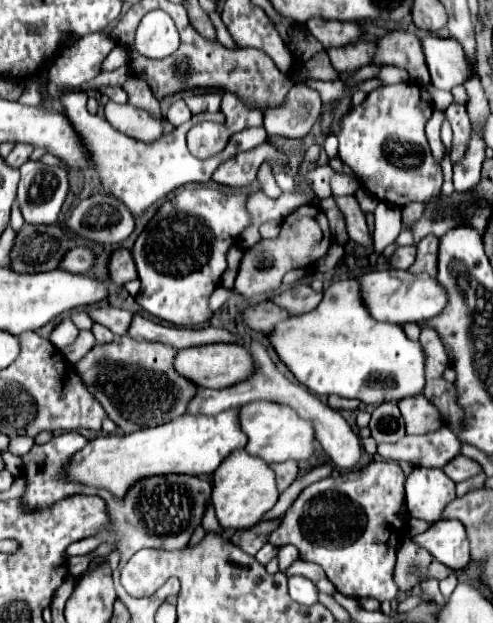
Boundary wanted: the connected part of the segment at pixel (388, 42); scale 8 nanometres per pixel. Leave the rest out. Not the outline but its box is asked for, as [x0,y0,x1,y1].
[372,31,430,87]

